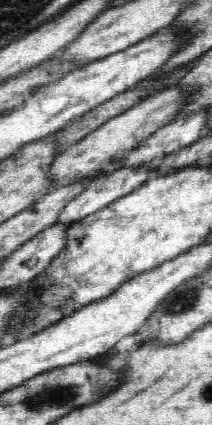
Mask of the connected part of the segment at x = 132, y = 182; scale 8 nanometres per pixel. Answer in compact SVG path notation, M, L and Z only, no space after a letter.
M154 160L148 164L120 167L104 175L100 174L86 186L84 192L68 202L64 210L60 212L56 223L70 226L72 222L86 218L126 193L132 192L146 182L146 179L152 177L158 162L159 160Z

